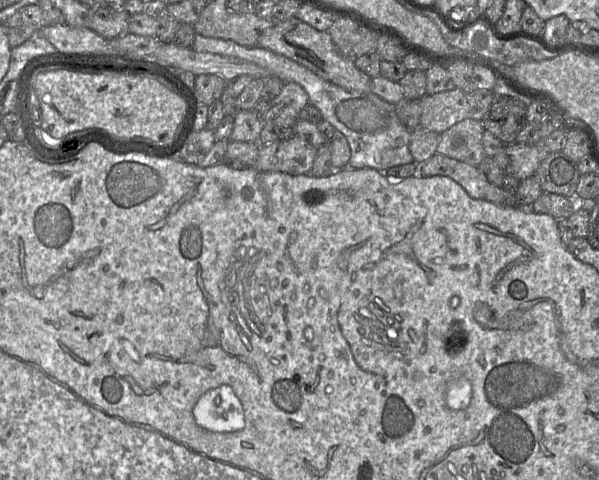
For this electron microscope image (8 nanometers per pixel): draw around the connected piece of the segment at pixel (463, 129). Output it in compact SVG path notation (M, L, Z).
M468 117L440 134L437 153L478 166L486 156L484 131L480 119Z

